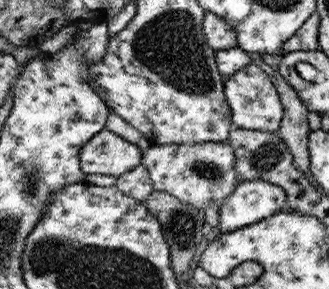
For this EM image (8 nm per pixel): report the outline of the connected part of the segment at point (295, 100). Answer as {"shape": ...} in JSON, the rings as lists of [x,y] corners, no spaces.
{"shape":[[[273,66],[273,69],[275,76],[271,80],[276,82],[275,86],[279,90],[284,107],[284,119],[278,132],[291,149],[294,165],[307,171],[310,168],[308,110],[299,99],[297,92],[284,80],[277,66]]]}

